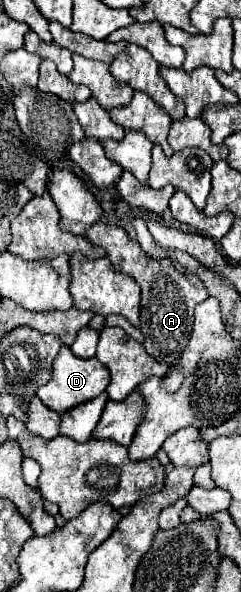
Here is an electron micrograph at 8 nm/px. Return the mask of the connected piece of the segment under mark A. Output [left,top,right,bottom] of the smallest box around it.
[86,222,208,364]

